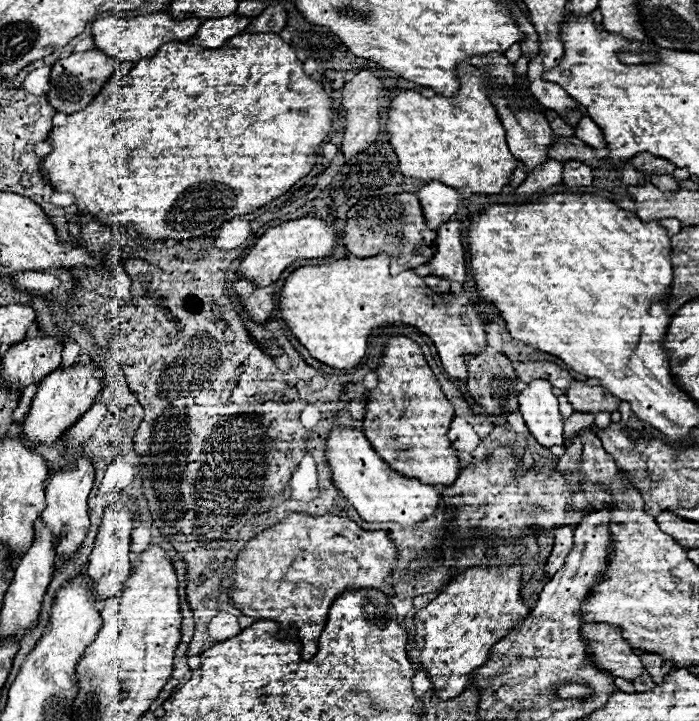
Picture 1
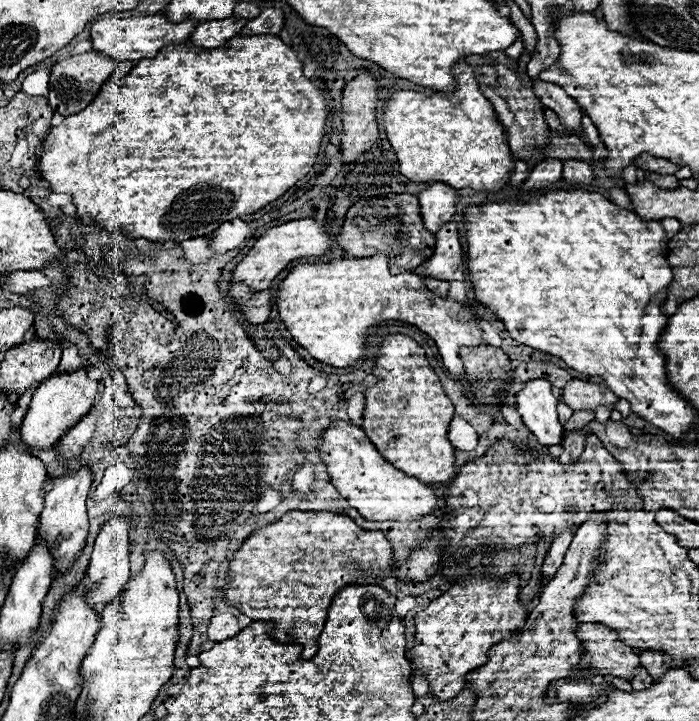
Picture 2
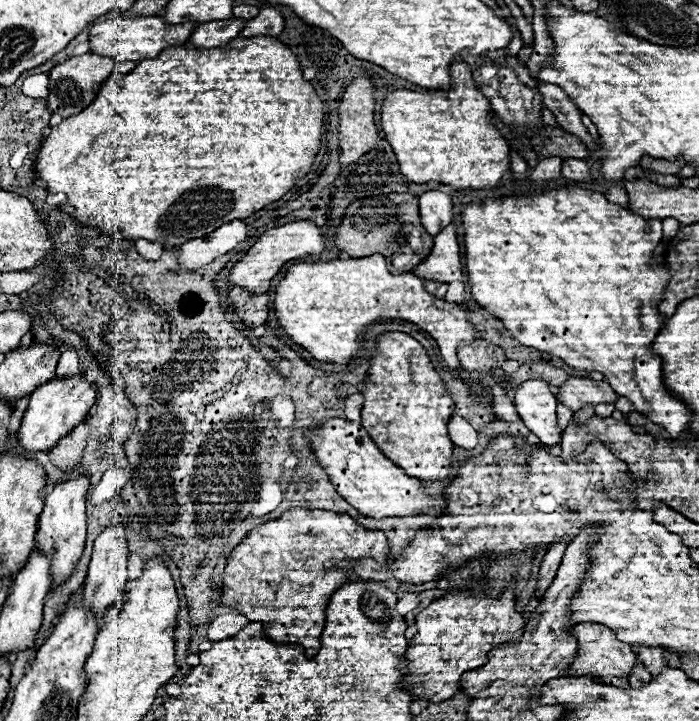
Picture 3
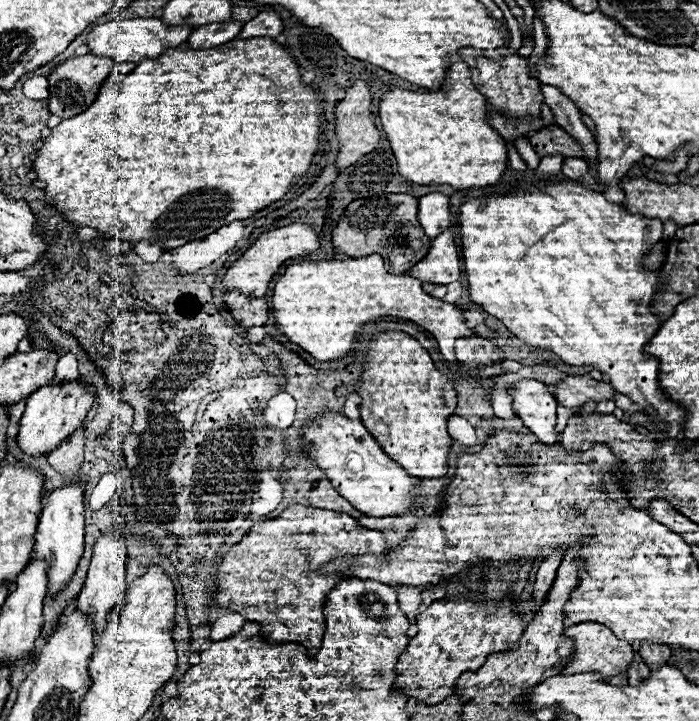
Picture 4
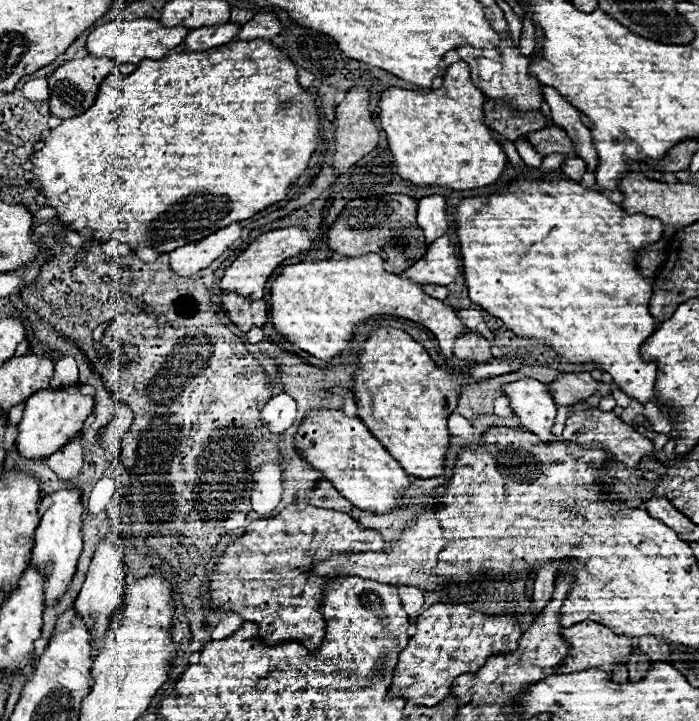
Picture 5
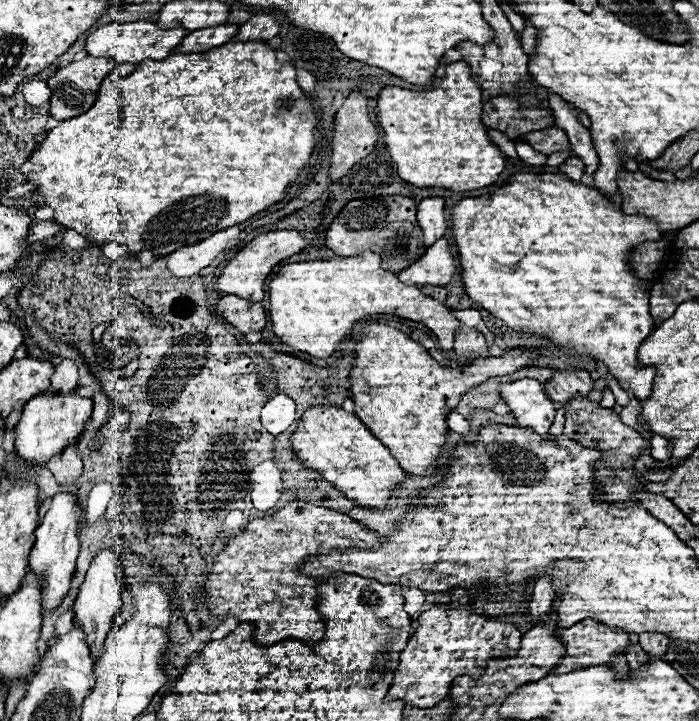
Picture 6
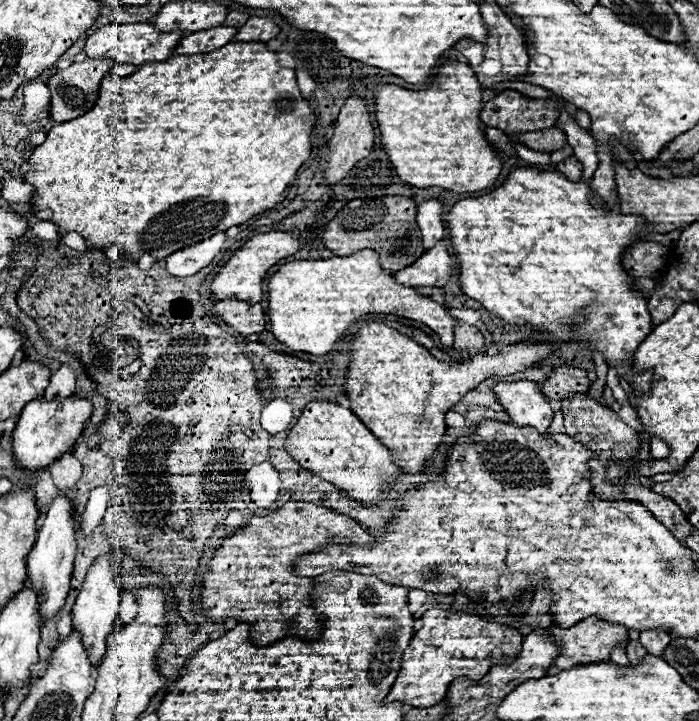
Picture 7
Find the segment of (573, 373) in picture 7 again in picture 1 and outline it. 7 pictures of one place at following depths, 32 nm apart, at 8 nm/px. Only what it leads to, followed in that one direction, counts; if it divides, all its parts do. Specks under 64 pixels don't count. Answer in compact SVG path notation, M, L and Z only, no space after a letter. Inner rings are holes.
M574 380L566 390L566 400L572 404L574 410L578 412L614 412L616 406L620 404L620 400L616 396L612 396L610 392L606 392L602 386L588 386L586 382L578 382Z

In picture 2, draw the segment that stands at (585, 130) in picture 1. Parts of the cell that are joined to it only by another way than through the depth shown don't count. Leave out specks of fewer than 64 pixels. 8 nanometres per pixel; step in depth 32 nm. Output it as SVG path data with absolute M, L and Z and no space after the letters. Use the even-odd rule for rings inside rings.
M582 116L582 126L584 126L584 132L588 136L588 140L594 144L594 146L602 146L600 144L600 134L598 134L598 128L592 124L592 120L588 116Z

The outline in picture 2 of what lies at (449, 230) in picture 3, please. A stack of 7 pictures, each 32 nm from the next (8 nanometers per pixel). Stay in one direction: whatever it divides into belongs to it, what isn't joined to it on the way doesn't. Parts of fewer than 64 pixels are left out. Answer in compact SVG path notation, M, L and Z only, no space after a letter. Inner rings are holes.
M456 222L442 226L436 234L436 248L422 266L426 278L436 280L464 280L464 264L462 264L462 246L458 238Z

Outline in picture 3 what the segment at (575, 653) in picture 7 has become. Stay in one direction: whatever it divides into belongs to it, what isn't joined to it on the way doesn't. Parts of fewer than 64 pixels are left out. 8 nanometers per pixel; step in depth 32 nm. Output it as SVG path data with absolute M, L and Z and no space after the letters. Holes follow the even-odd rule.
M594 622L572 626L570 634L578 640L578 656L570 674L598 674L598 676L630 676L636 654L628 644L620 642L616 634Z

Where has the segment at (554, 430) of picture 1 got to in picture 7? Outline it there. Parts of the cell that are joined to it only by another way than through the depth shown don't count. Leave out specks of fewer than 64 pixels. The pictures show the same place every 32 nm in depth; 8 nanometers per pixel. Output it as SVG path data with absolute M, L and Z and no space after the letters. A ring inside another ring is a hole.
M532 380L498 382L494 384L494 394L498 402L504 406L512 424L534 426L542 434L548 430L554 412L536 382Z

